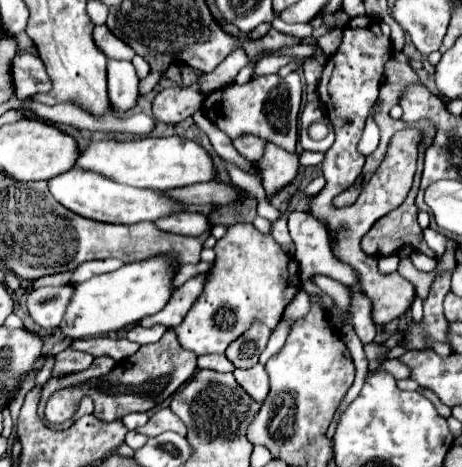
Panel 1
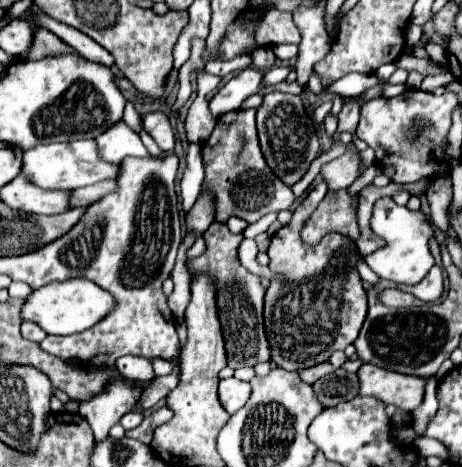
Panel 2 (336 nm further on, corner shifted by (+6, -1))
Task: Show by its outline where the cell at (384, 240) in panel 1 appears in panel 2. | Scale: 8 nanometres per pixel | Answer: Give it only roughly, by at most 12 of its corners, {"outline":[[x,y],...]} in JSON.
{"outline":[[328,191],[300,237],[318,245],[336,231],[356,241],[358,193]]}

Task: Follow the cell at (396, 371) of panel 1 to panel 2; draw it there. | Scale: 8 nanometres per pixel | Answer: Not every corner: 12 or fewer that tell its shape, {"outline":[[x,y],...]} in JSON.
{"outline":[[336,369],[314,383],[324,407],[354,399],[356,373]]}

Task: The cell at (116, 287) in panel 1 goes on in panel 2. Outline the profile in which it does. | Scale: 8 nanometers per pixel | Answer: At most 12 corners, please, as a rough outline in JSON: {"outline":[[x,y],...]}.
{"outline":[[88,279],[54,281],[24,303],[22,319],[48,335],[82,333],[116,307]]}

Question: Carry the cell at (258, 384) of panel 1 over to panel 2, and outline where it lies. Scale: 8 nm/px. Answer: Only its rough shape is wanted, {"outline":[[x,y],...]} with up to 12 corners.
{"outline":[[222,379],[218,399],[228,413],[236,413],[250,397],[250,383]]}

